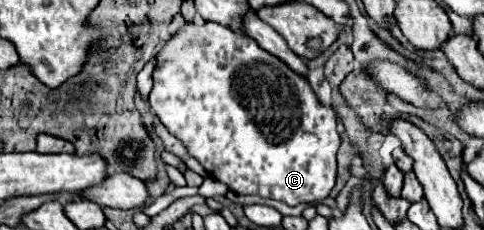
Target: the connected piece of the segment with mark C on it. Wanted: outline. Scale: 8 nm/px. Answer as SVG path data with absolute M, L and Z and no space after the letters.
M213 21L185 23L161 45L155 59L151 109L213 179L225 183L233 193L259 195L287 205L319 203L331 193L337 177L335 153L341 145L341 119L333 107L325 107L317 99L303 75L261 49L251 37Z

